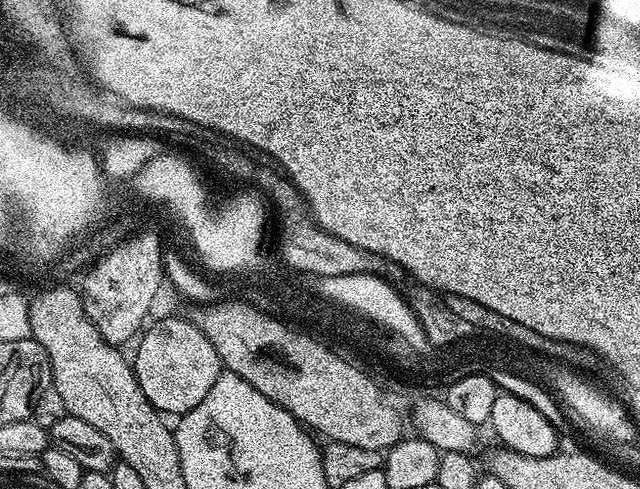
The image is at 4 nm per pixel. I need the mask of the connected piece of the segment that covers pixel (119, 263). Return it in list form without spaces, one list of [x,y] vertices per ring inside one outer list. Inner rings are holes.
[[[140,232],[132,244],[121,248],[111,259],[102,264],[93,263],[87,269],[84,285],[78,291],[90,322],[108,344],[124,346],[127,340],[137,339],[136,331],[144,324],[162,280],[162,240],[152,232]]]

